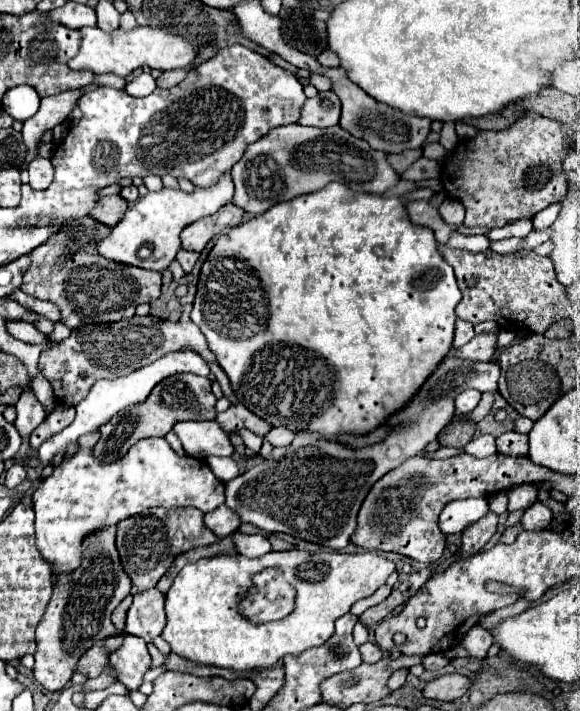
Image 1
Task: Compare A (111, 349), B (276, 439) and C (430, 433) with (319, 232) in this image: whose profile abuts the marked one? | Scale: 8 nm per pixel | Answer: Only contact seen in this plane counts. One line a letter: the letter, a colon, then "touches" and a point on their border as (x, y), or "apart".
A: touches (201, 333)
B: touches (285, 427)
C: touches (418, 389)

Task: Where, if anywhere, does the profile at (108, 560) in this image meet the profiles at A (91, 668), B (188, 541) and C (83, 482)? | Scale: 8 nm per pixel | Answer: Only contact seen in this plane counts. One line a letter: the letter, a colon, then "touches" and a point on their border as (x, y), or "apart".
A: touches (85, 651)
B: touches (120, 560)
C: touches (84, 551)

